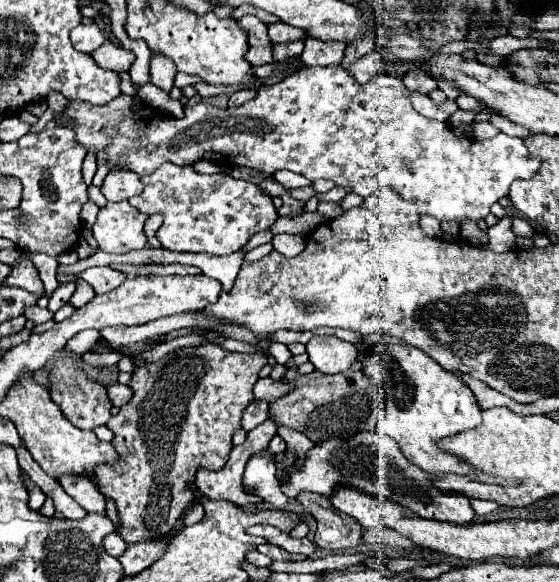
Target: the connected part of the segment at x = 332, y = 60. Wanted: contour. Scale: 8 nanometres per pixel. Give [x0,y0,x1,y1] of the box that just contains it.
[299,38,345,66]

